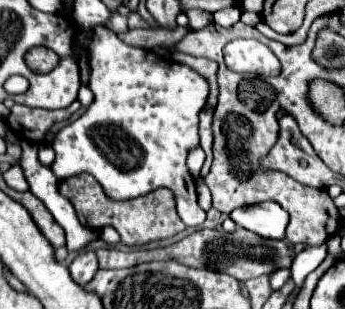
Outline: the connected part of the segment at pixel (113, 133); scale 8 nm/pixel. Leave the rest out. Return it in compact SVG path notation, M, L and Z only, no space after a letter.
M99 26L99 28L95 28L95 34L97 34L97 36L95 36L93 44L89 46L89 52L91 52L91 80L89 80L89 88L91 88L91 92L95 94L95 100L93 100L93 104L85 110L85 114L83 114L79 120L71 122L69 126L65 126L63 130L57 132L57 136L55 136L55 140L53 140L53 150L55 150L55 162L53 162L53 166L51 166L53 174L55 174L59 180L67 180L67 178L71 178L71 176L77 176L77 174L87 172L87 174L95 176L95 180L105 188L105 194L107 194L109 198L115 198L115 200L131 200L131 198L137 198L137 196L145 196L147 192L153 192L153 190L157 190L157 188L169 188L169 190L173 192L175 200L177 200L177 212L179 212L181 220L183 220L187 226L199 226L199 224L203 224L203 222L205 222L205 210L197 204L195 178L189 174L185 160L187 160L189 150L193 150L193 148L199 146L199 112L201 112L201 108L203 108L205 102L207 102L209 84L205 82L205 78L201 78L199 74L195 74L195 70L191 70L189 66L183 66L183 64L171 62L171 60L167 60L167 58L161 58L161 56L157 56L153 50L133 48L133 46L125 44L125 42L119 40L117 34L111 32L109 28Z

